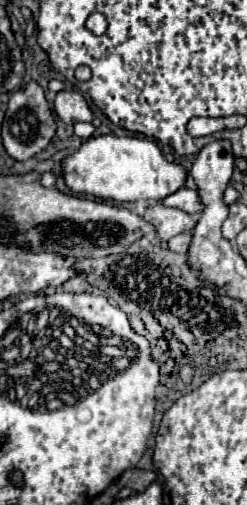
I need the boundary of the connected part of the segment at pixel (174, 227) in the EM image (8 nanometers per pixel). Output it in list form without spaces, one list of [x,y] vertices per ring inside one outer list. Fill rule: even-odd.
[[[150,204],[148,210],[144,212],[144,218],[154,224],[158,236],[164,242],[168,242],[170,238],[174,238],[178,234],[192,232],[196,226],[196,220],[192,216],[188,216],[184,210],[170,208],[164,204]]]

